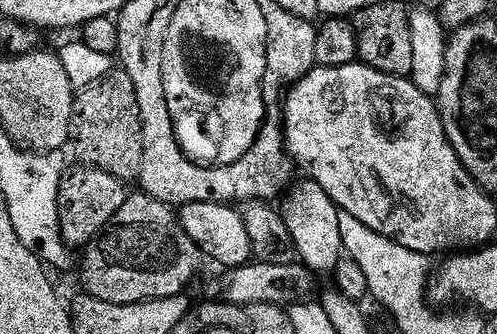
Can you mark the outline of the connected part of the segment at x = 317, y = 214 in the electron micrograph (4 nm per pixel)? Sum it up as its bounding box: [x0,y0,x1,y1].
[281,180,344,275]

